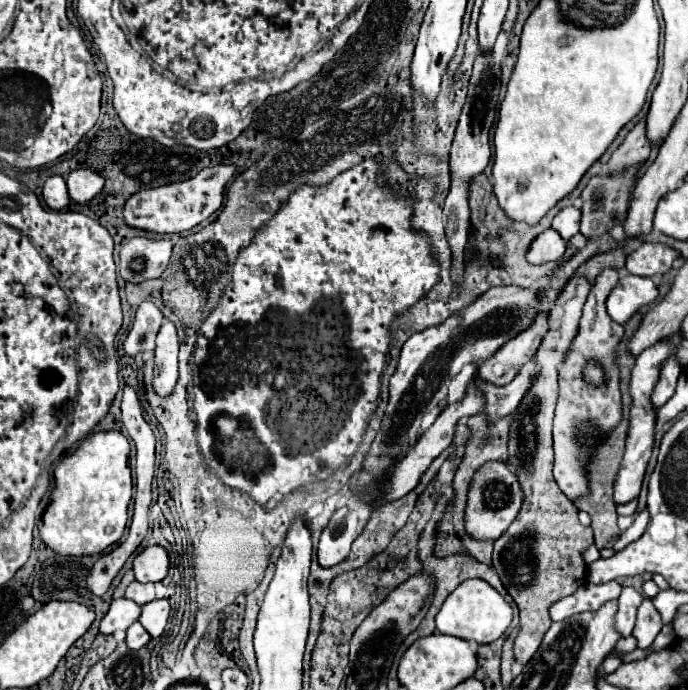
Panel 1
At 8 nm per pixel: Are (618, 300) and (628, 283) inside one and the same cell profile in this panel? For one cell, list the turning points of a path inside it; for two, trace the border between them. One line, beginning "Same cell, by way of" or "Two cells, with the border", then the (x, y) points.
Same cell, by way of (615, 302), (621, 308)

